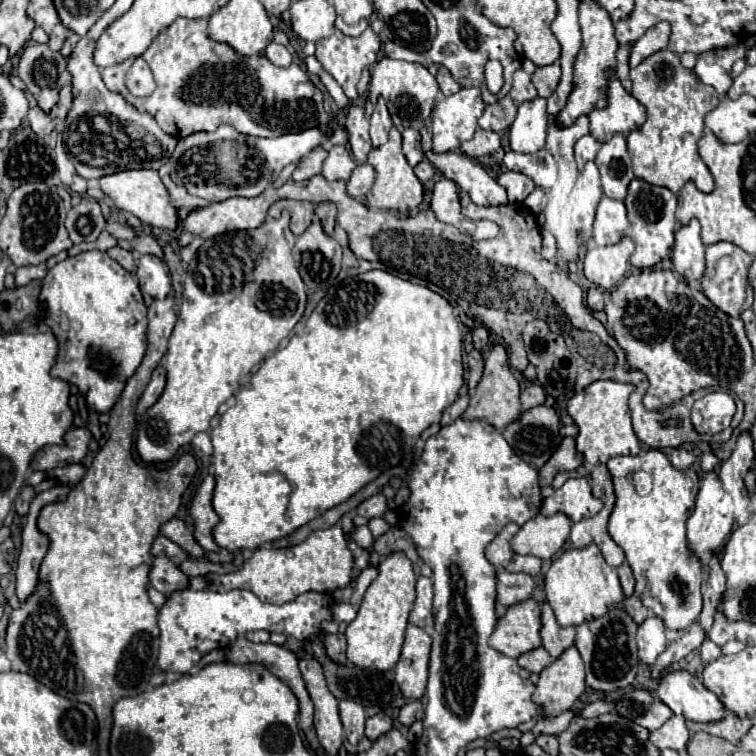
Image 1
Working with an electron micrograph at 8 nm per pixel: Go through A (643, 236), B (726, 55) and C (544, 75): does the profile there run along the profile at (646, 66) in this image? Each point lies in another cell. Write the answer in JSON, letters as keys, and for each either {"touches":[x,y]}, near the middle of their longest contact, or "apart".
{"A":{"touches":[656,185]},"B":{"touches":[701,81]},"C":"apart"}

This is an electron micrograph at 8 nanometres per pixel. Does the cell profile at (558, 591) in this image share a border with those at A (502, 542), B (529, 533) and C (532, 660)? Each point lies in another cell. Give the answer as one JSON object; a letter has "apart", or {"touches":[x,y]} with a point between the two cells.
{"A":"apart","B":{"touches":[557,553]},"C":"apart"}

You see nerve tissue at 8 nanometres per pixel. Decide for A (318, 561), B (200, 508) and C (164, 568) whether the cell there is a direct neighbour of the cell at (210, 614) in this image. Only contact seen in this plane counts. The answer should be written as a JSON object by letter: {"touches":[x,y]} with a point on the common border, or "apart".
{"A":{"touches":[265,601]},"B":"apart","C":{"touches":[177,589]}}

